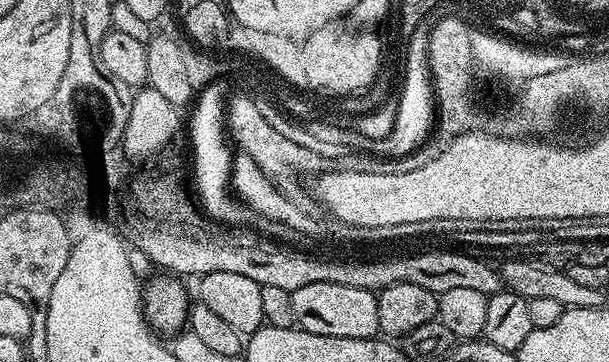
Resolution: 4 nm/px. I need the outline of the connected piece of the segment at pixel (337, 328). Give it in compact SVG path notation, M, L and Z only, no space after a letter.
M320 281L319 284L304 285L303 288L290 292L290 296L295 324L308 333L353 339L372 339L379 334L376 317L378 296L373 291Z

